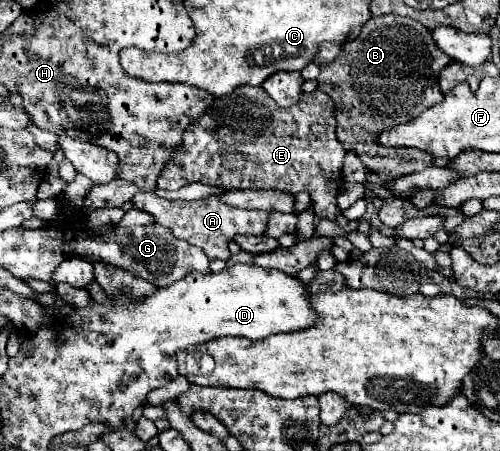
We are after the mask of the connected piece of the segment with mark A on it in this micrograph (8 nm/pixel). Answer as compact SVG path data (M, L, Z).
M137 192L133 196L133 208L149 212L157 224L167 226L177 238L187 240L191 246L199 246L209 260L229 260L227 244L237 234L263 234L267 224L267 212L261 210L247 210L247 208L233 208L225 204L219 196L211 194L205 200L167 200L159 198L155 192Z

